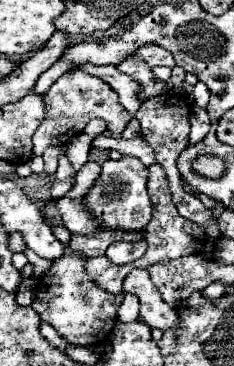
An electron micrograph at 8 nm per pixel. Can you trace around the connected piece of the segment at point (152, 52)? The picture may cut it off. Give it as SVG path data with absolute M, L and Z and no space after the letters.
M144 43L144 47L136 47L136 51L132 53L134 57L144 59L148 65L168 65L174 67L174 59L170 51L164 51L160 45L152 45L152 43Z

